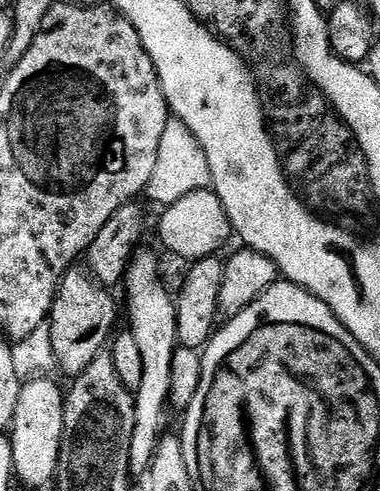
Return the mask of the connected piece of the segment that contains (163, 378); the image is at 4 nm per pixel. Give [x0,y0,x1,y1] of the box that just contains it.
[125,252,178,475]

